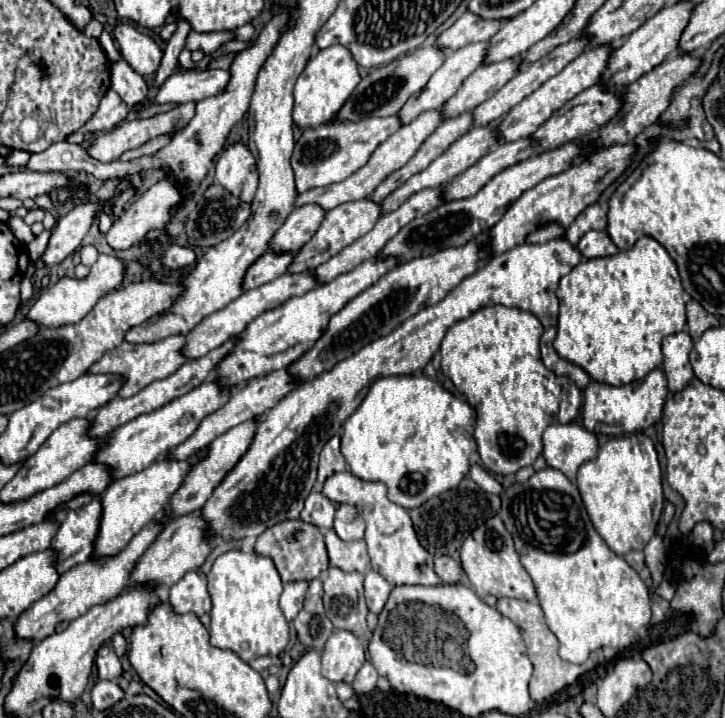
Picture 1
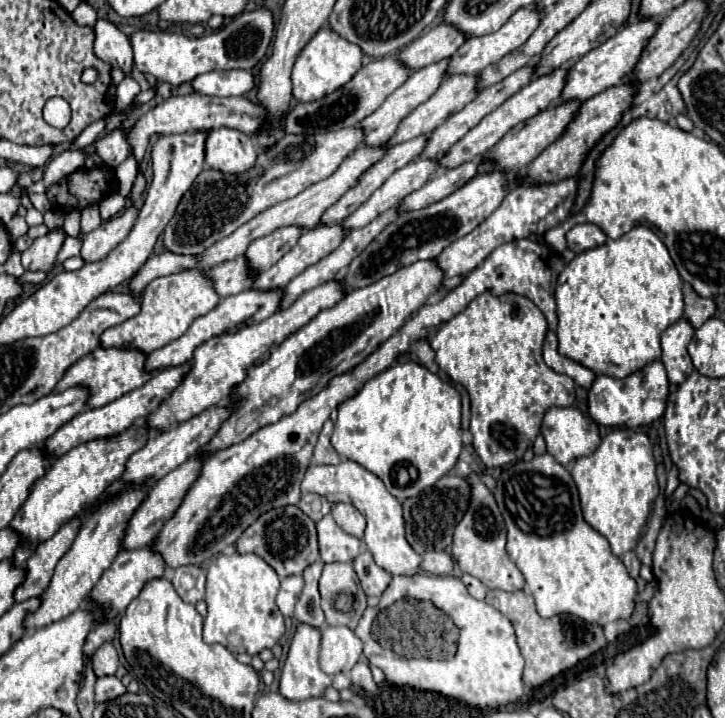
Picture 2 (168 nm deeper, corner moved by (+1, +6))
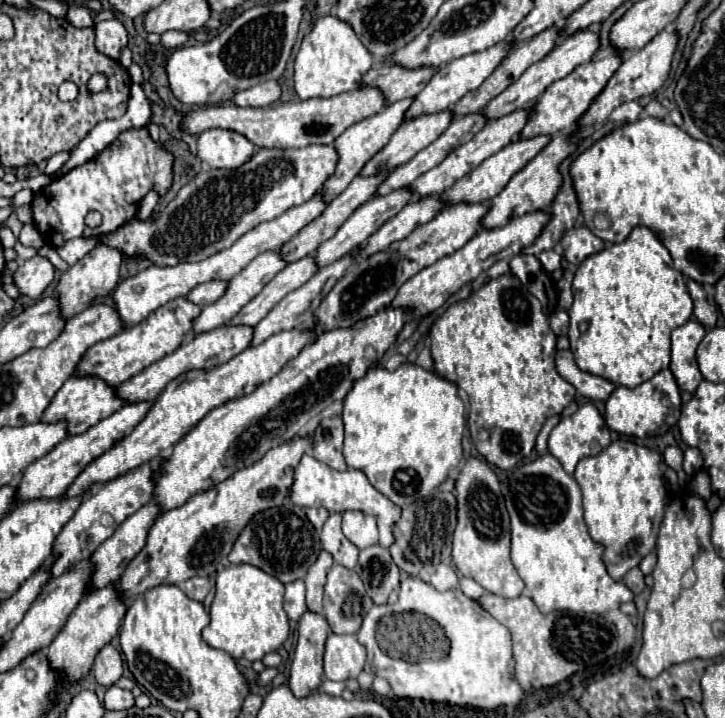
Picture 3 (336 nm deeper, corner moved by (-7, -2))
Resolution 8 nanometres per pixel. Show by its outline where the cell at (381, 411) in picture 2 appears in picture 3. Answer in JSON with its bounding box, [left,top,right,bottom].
[343,362,465,506]

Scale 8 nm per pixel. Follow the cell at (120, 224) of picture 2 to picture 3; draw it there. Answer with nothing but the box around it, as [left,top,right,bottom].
[55,246,123,318]

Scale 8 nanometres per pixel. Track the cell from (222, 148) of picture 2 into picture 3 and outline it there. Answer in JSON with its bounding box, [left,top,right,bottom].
[197,128,255,168]

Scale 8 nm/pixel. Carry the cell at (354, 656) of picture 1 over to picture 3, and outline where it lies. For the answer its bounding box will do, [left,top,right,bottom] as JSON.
[323,634,365,680]

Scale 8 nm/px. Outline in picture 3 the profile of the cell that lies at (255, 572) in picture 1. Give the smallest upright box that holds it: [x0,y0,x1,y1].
[203,564,289,662]

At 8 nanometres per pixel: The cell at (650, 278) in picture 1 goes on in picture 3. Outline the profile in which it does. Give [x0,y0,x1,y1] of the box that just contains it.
[567,226,693,388]

